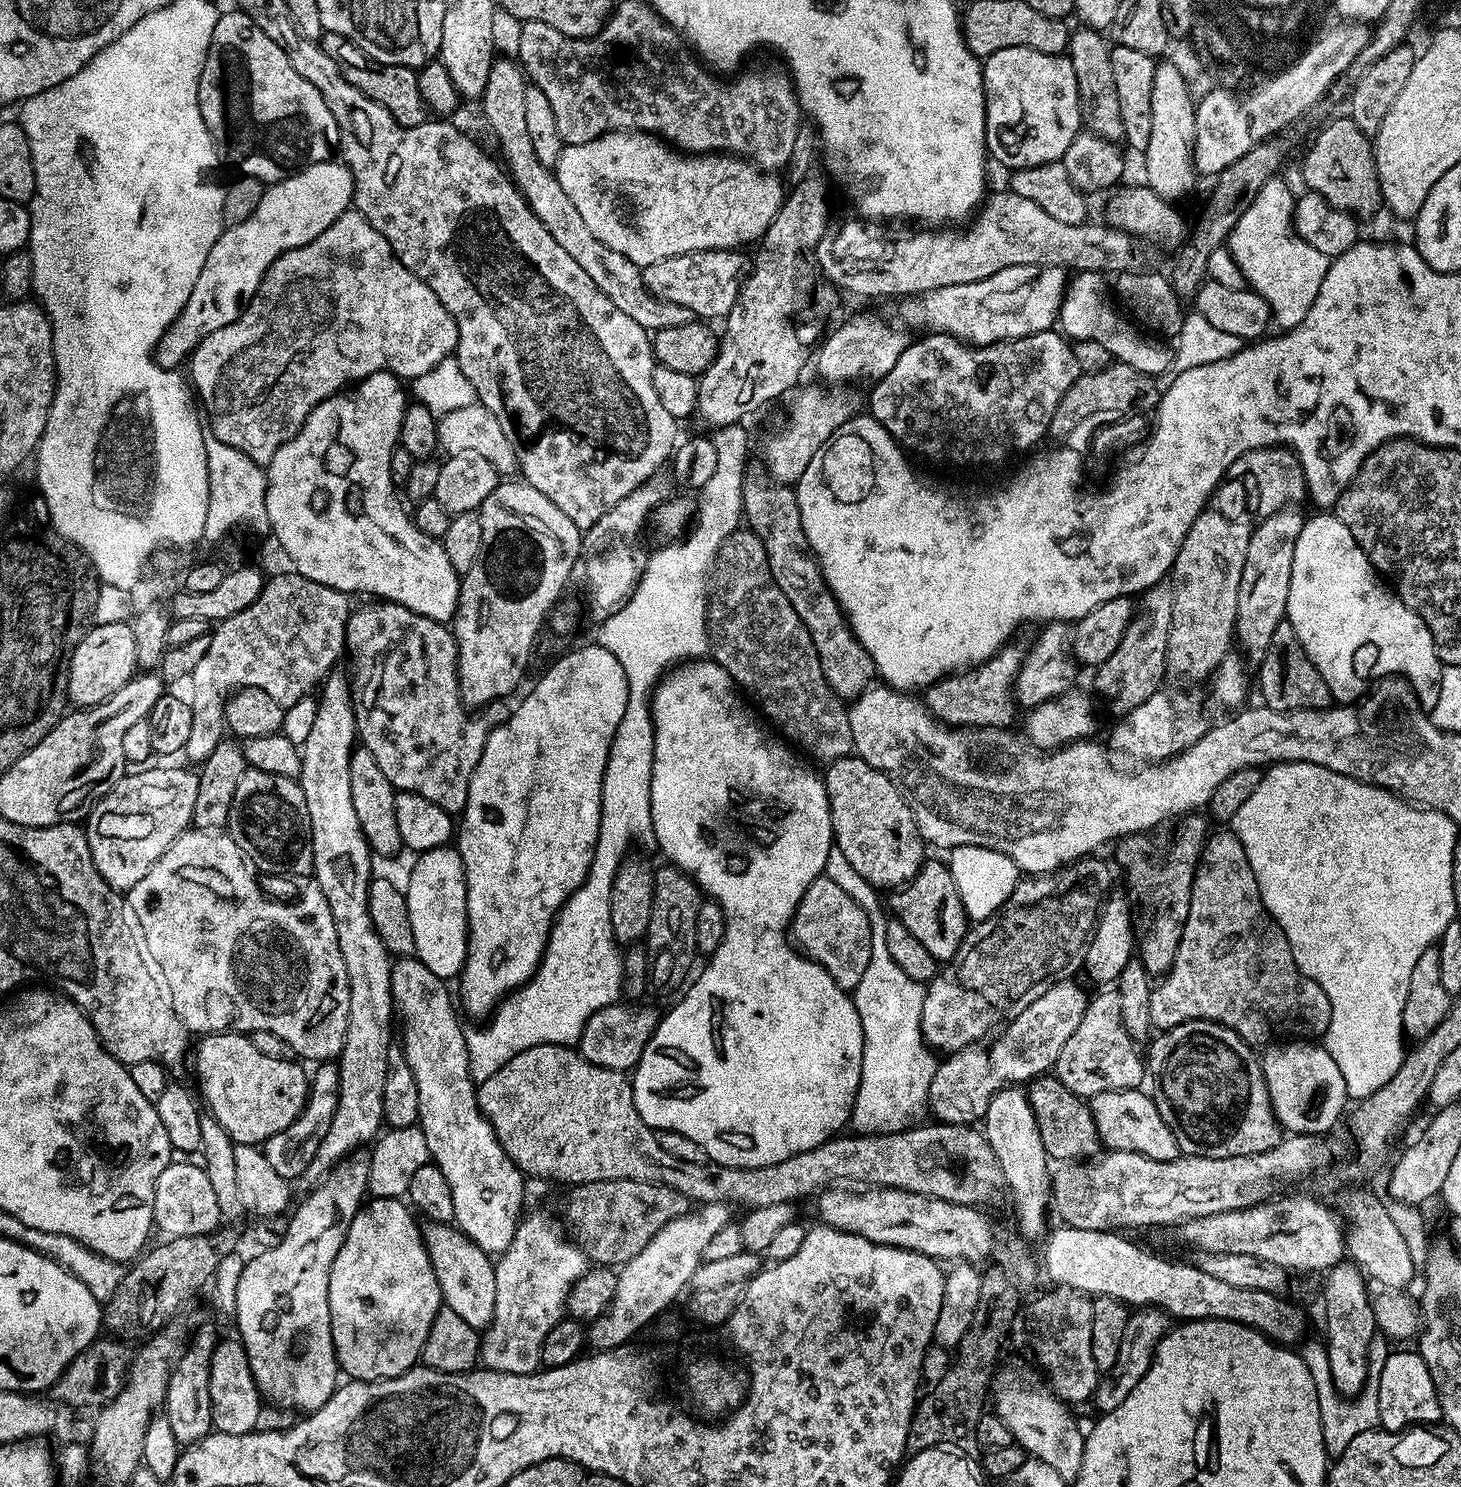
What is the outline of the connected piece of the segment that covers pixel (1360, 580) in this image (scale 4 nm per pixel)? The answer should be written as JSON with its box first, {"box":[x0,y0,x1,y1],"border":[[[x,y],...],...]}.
{"box":[1286,514,1442,710],"border":[[[1316,514],[1320,516],[1309,515],[1302,526],[1302,534],[1298,534],[1298,542],[1294,546],[1294,566],[1290,570],[1290,594],[1288,595],[1288,610],[1286,618],[1290,622],[1290,626],[1294,626],[1294,634],[1298,634],[1298,642],[1302,642],[1302,650],[1306,650],[1306,654],[1310,658],[1310,662],[1314,662],[1314,666],[1318,670],[1318,674],[1322,674],[1322,678],[1326,682],[1326,686],[1330,690],[1333,701],[1339,702],[1341,705],[1350,706],[1355,703],[1355,692],[1364,692],[1368,689],[1369,684],[1379,682],[1384,677],[1402,674],[1406,678],[1411,678],[1415,683],[1416,693],[1422,698],[1420,708],[1431,710],[1438,704],[1440,676],[1442,665],[1438,657],[1436,657],[1436,643],[1432,640],[1432,632],[1424,625],[1424,620],[1418,614],[1414,614],[1414,610],[1410,610],[1400,601],[1400,597],[1381,577],[1368,560],[1368,555],[1358,546],[1358,542],[1354,538],[1354,534],[1350,534],[1350,530],[1346,530],[1346,526],[1342,526],[1342,522],[1335,514]]]}

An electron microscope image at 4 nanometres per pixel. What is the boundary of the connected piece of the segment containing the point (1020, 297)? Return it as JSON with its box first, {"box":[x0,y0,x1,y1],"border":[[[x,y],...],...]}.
{"box":[898,266,1067,347],"border":[[[1010,266],[980,281],[953,284],[905,297],[899,303],[898,316],[909,329],[924,328],[920,330],[932,334],[944,332],[963,343],[984,347],[1051,331],[1059,321],[1067,285],[1067,271],[1060,267]]]}

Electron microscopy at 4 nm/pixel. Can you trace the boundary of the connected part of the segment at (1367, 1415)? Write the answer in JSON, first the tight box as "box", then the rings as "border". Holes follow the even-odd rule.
{"box":[1300,1332,1392,1459],"border":[[[1377,1332],[1371,1339],[1368,1351],[1367,1382],[1364,1383],[1360,1393],[1354,1397],[1343,1397],[1333,1384],[1333,1376],[1330,1374],[1330,1364],[1327,1347],[1320,1341],[1305,1341],[1300,1353],[1306,1368],[1314,1379],[1314,1386],[1318,1394],[1319,1418],[1322,1422],[1322,1434],[1324,1449],[1331,1459],[1339,1457],[1351,1439],[1365,1433],[1366,1430],[1374,1429],[1380,1425],[1378,1414],[1378,1385],[1381,1381],[1382,1369],[1386,1364],[1386,1358],[1392,1351],[1391,1341],[1384,1333]],[[1304,1347],[1304,1348],[1303,1348]]]}

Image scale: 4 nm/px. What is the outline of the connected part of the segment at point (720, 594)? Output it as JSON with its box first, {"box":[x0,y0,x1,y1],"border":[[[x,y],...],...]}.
{"box":[708,530,853,762],"border":[[[751,530],[732,532],[716,555],[714,587],[708,600],[708,643],[711,659],[723,666],[736,687],[747,693],[750,700],[752,695],[751,703],[756,703],[755,707],[776,723],[775,731],[785,741],[793,740],[814,759],[823,762],[843,760],[845,756],[853,755],[848,708],[830,690],[818,662],[818,650],[814,650],[814,642],[806,626],[802,626],[802,618],[798,618],[786,594],[778,590],[770,572],[766,546]]]}

